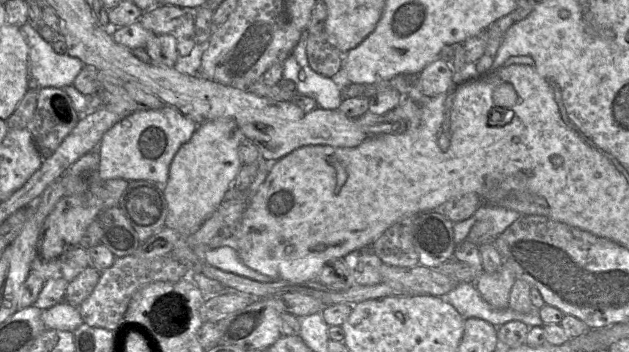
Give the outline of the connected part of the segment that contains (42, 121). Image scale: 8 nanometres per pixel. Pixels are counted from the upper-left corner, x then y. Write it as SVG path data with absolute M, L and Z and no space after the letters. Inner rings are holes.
M39 88L35 112L27 125L42 158L50 157L79 122L64 89Z

